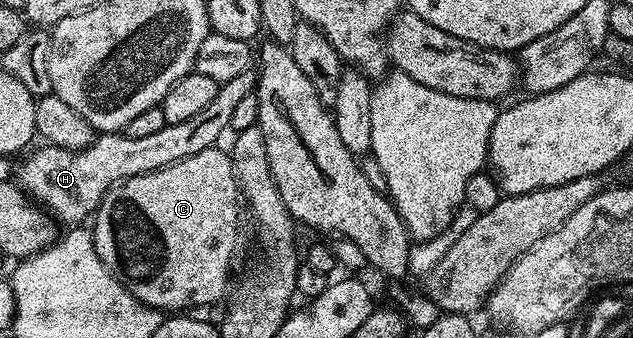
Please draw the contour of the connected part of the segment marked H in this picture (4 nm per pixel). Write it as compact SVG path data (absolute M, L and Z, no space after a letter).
M247 72L236 76L236 80L221 83L215 98L208 108L181 124L166 124L160 132L149 136L128 136L125 132L102 132L95 137L92 144L83 150L56 148L45 144L39 145L35 154L25 155L26 163L17 167L16 182L33 201L41 204L59 223L82 224L97 210L102 197L116 184L132 176L156 172L176 164L196 152L204 152L215 145L222 133L230 130L232 111L240 99L255 93L256 78Z

